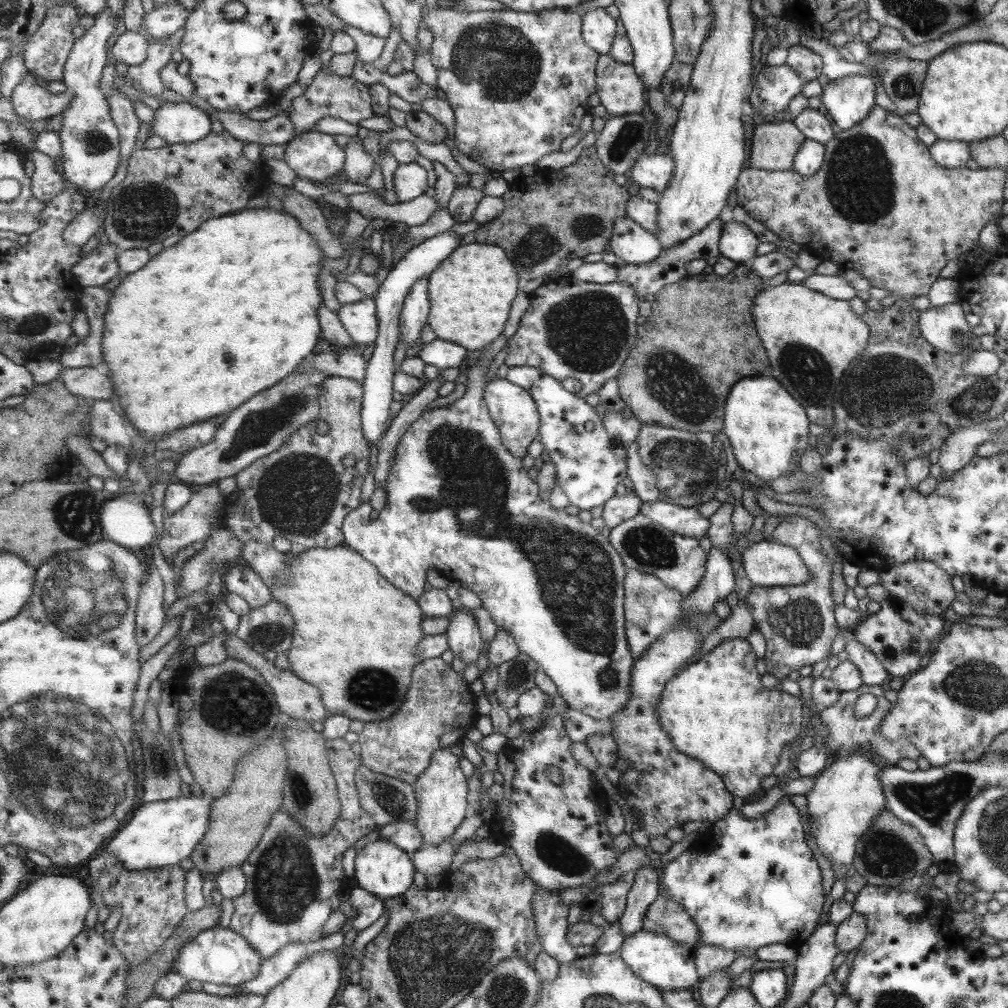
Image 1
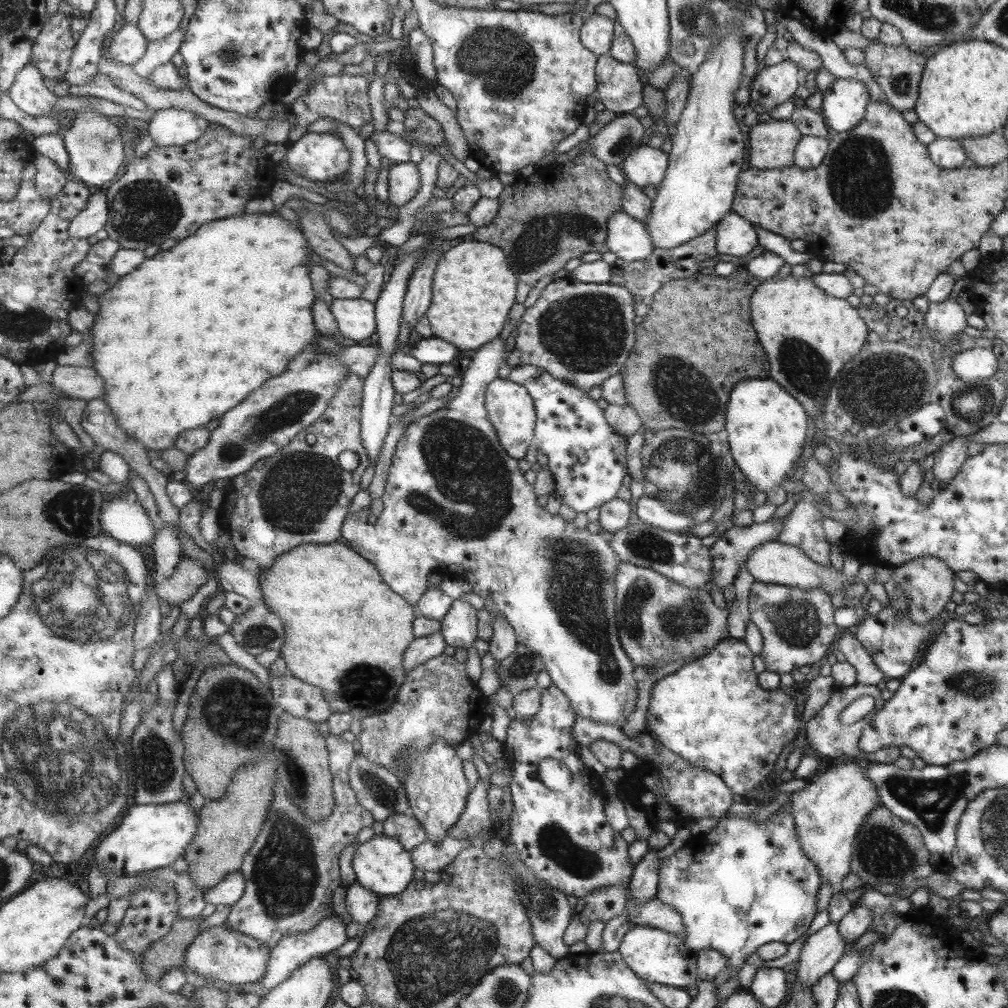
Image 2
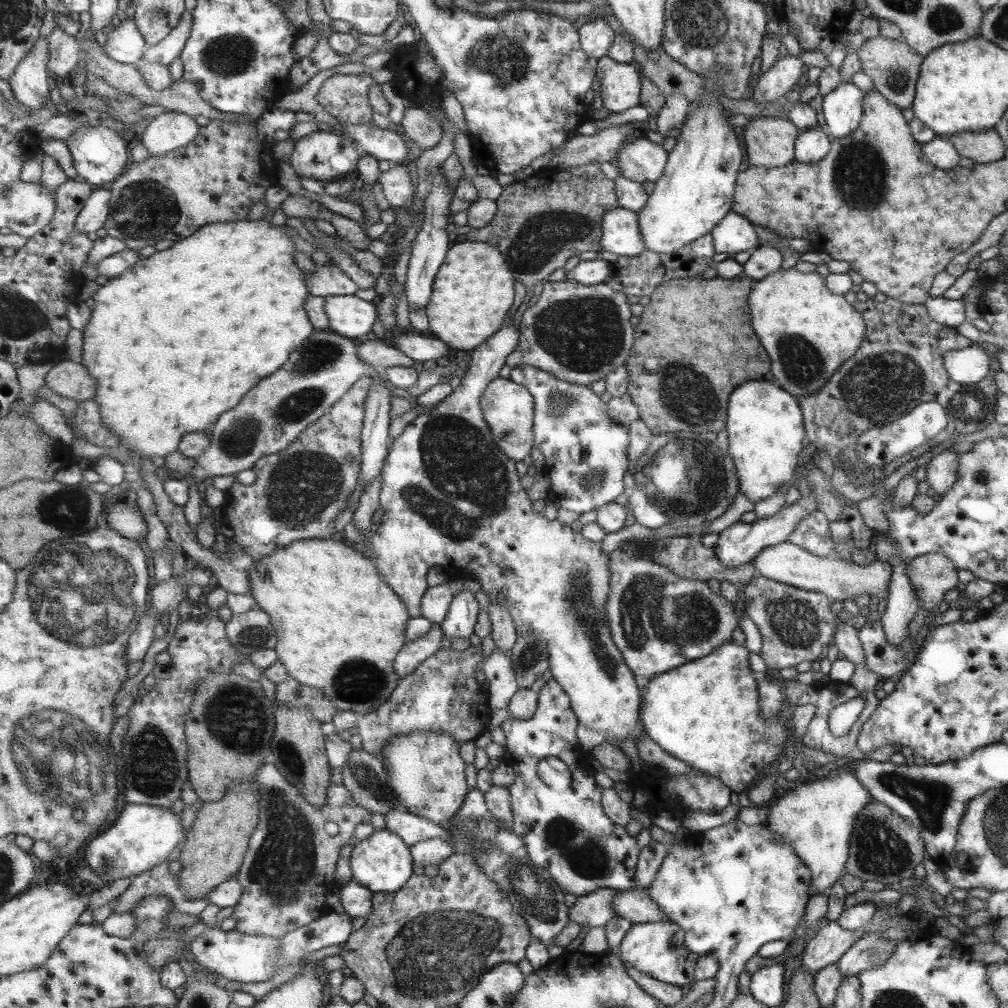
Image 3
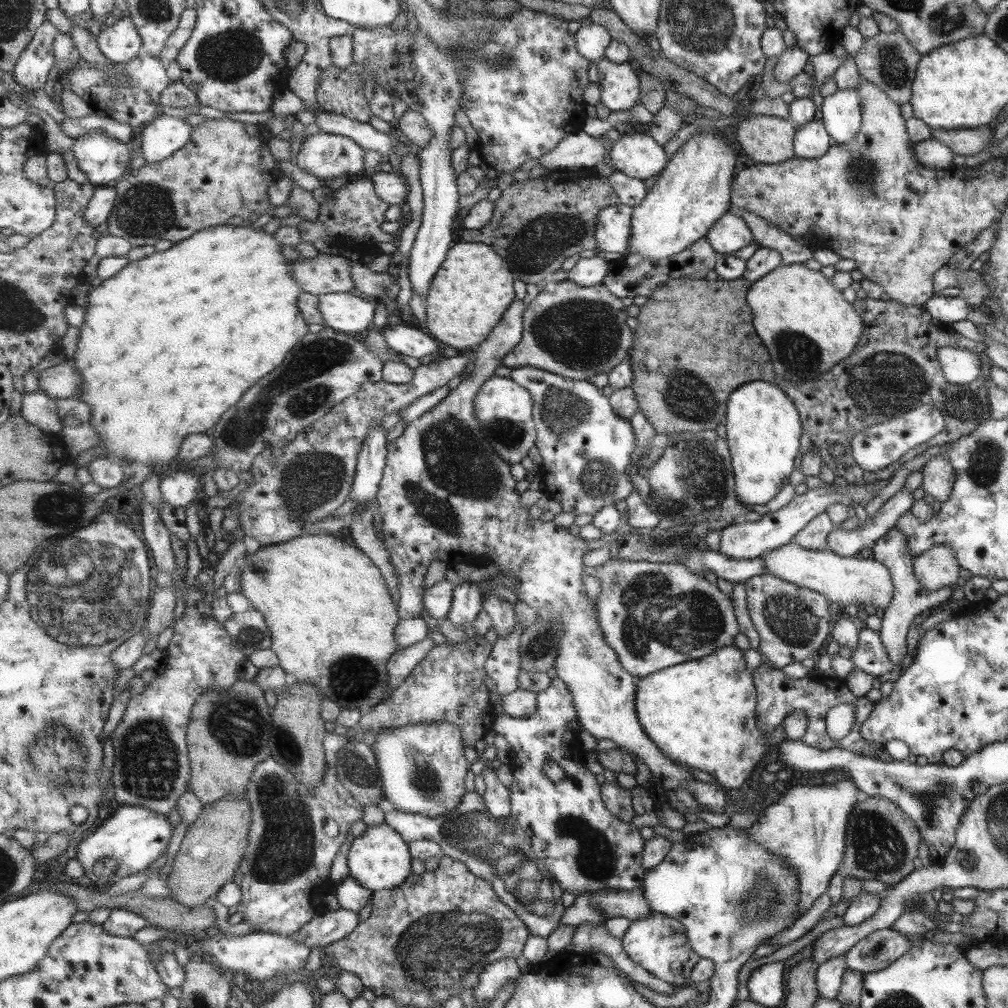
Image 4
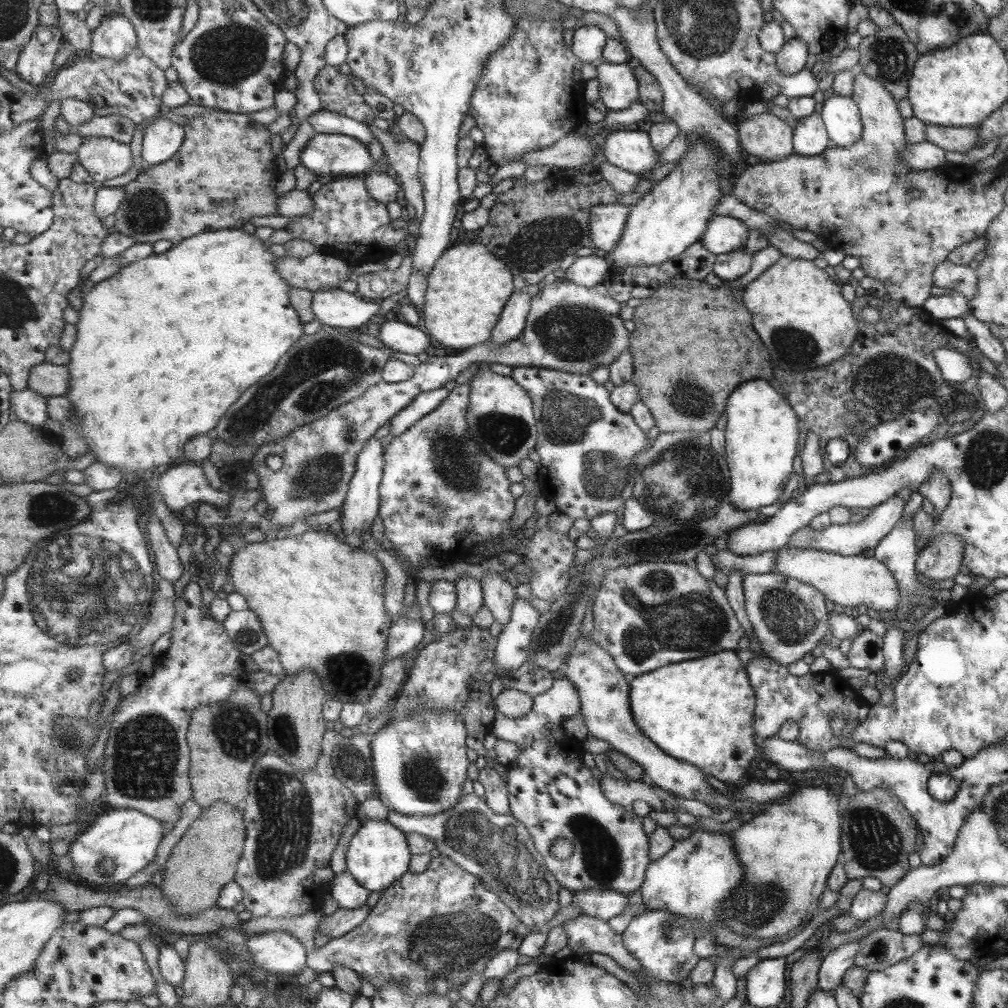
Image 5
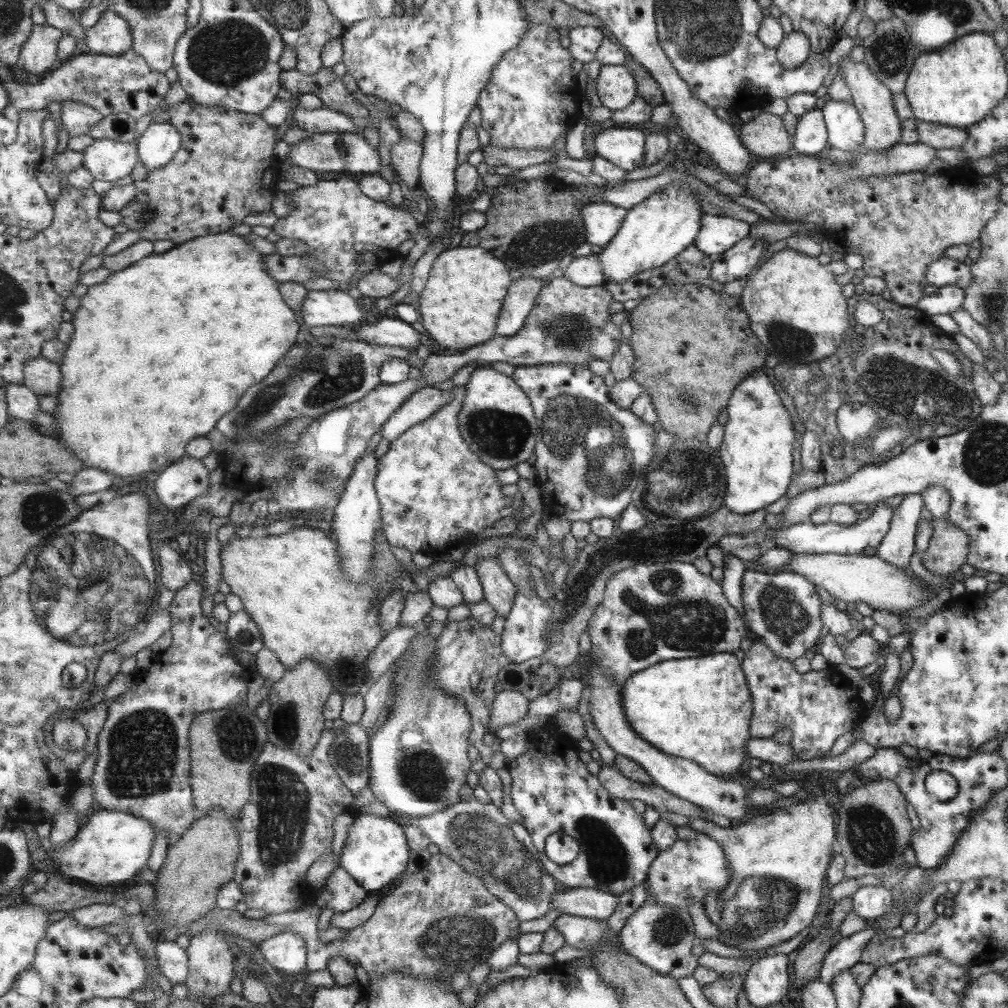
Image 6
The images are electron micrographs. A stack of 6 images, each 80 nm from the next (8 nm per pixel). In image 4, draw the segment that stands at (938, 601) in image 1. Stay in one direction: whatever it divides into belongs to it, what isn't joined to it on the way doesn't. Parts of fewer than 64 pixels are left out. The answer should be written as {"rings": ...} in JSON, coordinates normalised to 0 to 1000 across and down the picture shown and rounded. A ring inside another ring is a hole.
{"rings":[[[931,540],[911,550],[905,563],[910,577],[918,585],[943,581],[951,572],[948,548],[941,541]]]}

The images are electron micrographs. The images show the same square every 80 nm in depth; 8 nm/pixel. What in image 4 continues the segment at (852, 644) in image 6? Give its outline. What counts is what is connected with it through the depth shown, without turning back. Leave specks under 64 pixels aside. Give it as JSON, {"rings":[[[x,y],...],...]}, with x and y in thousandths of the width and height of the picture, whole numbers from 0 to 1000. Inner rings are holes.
{"rings":[[[858,623],[852,626],[852,637],[847,647],[839,649],[846,657],[847,665],[858,667],[866,672],[884,665],[884,657],[874,636],[874,629]]]}

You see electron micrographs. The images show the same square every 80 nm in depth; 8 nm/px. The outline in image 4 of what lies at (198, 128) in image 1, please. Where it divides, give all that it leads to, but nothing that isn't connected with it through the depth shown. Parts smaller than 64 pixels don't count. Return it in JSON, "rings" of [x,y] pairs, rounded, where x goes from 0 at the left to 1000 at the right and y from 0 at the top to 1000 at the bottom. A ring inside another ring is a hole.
{"rings":[[[157,114],[138,130],[145,162],[157,162],[172,155],[190,138],[191,128],[183,118]]]}

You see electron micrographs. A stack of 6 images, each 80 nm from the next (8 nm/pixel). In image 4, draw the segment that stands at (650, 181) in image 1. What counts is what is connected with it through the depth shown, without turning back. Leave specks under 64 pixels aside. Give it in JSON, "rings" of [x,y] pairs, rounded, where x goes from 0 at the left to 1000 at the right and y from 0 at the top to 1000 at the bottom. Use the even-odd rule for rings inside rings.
{"rings":[[[622,132],[612,136],[603,156],[608,168],[637,180],[656,171],[663,159],[657,146],[640,132]]]}

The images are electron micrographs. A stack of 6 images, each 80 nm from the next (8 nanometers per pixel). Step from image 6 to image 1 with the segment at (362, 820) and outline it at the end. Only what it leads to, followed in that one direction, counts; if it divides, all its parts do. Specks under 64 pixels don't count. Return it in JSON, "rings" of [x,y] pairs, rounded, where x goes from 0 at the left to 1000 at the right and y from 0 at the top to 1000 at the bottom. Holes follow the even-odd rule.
{"rings":[[[375,831],[373,834],[364,836],[355,843],[352,876],[355,880],[363,882],[364,885],[368,885],[381,894],[396,891],[411,879],[410,869],[414,861],[409,850],[395,837],[384,832]]]}

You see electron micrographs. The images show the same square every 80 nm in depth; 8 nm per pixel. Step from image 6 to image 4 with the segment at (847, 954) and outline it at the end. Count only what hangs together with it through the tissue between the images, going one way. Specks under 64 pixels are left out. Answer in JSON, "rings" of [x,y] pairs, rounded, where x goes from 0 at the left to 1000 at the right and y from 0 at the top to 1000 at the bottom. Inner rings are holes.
{"rings":[[[837,946],[821,950],[810,960],[810,983],[813,990],[829,990],[838,961],[840,957]]]}

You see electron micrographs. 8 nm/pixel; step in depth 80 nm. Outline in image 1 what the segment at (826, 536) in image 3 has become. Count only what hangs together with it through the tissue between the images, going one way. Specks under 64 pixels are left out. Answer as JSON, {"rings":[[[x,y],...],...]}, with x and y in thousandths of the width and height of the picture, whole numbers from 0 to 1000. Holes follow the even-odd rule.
{"rings":[[[785,510],[781,517],[774,518],[765,530],[765,537],[783,541],[791,546],[800,563],[804,564],[805,572],[799,579],[791,581],[754,582],[747,580],[740,589],[740,602],[745,608],[748,623],[759,634],[760,642],[756,652],[763,670],[772,676],[781,672],[783,668],[792,666],[796,661],[807,660],[823,649],[824,637],[833,626],[827,614],[827,599],[824,594],[822,574],[825,557],[822,556],[813,543],[813,530],[808,520],[793,510]]]}

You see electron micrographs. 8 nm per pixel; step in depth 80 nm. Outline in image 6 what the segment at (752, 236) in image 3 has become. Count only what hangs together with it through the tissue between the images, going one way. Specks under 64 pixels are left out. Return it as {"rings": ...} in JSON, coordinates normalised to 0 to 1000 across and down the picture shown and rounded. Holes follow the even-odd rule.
{"rings":[[[696,212],[695,225],[689,233],[688,243],[697,252],[709,255],[737,238],[743,229],[744,224],[740,220],[720,214]]]}

